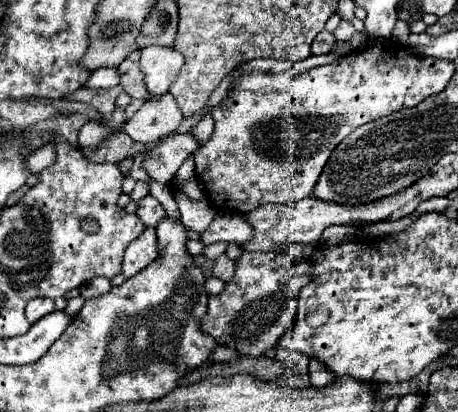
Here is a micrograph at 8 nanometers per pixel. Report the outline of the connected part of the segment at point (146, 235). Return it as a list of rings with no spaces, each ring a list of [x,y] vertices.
[[[145,228],[141,232],[141,236],[131,242],[125,250],[125,258],[123,258],[123,274],[129,278],[133,274],[137,274],[139,270],[143,270],[145,266],[149,266],[155,258],[159,256],[157,252],[157,236],[155,236],[155,228]]]

